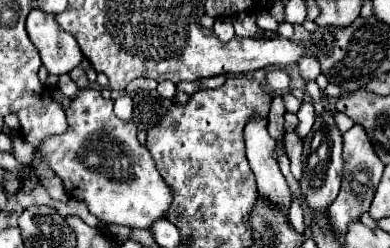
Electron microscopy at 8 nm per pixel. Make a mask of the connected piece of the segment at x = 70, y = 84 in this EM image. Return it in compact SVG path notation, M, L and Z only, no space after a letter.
M68 74L60 76L58 88L60 88L60 90L62 90L62 94L64 94L64 96L68 96L68 98L72 98L72 96L76 96L76 94L80 92L80 88L74 84L74 80L72 80Z

